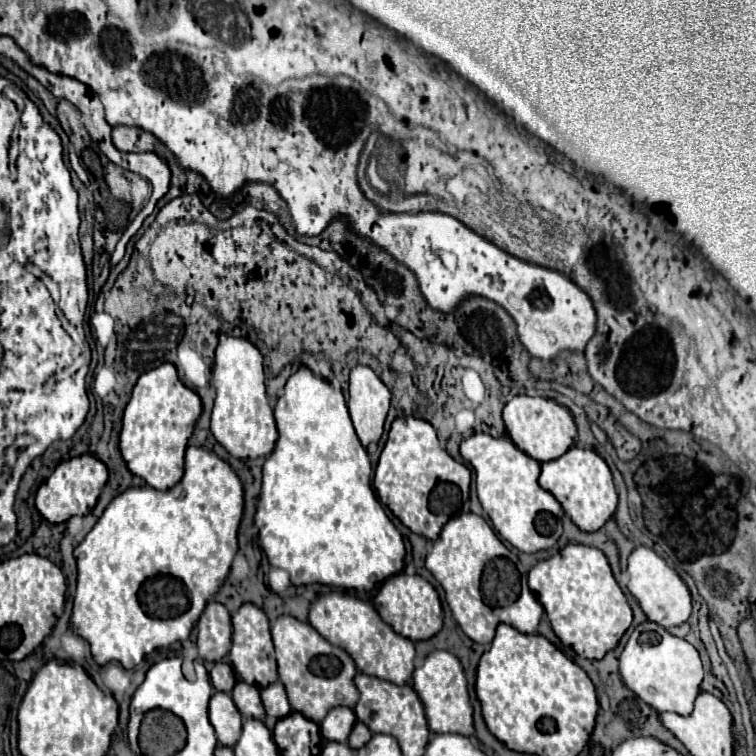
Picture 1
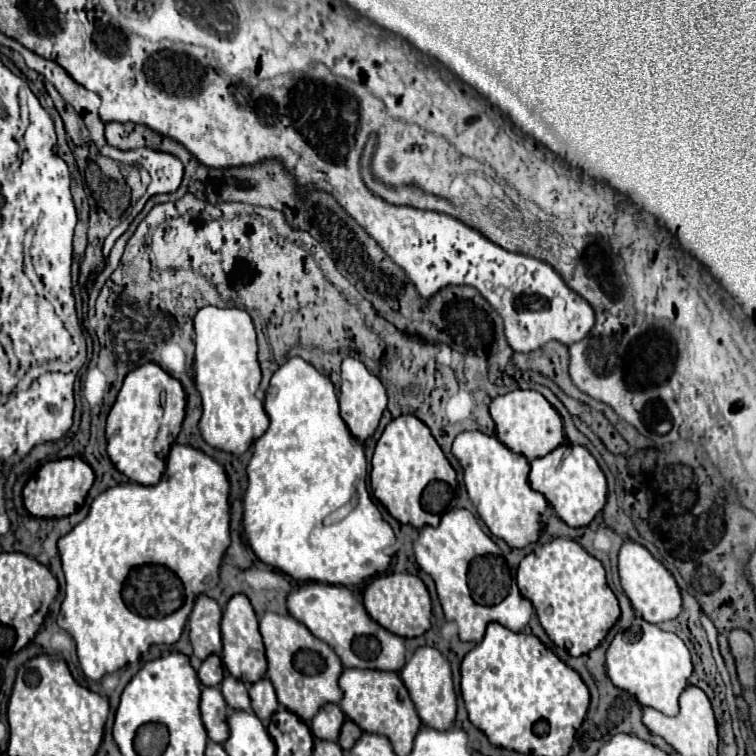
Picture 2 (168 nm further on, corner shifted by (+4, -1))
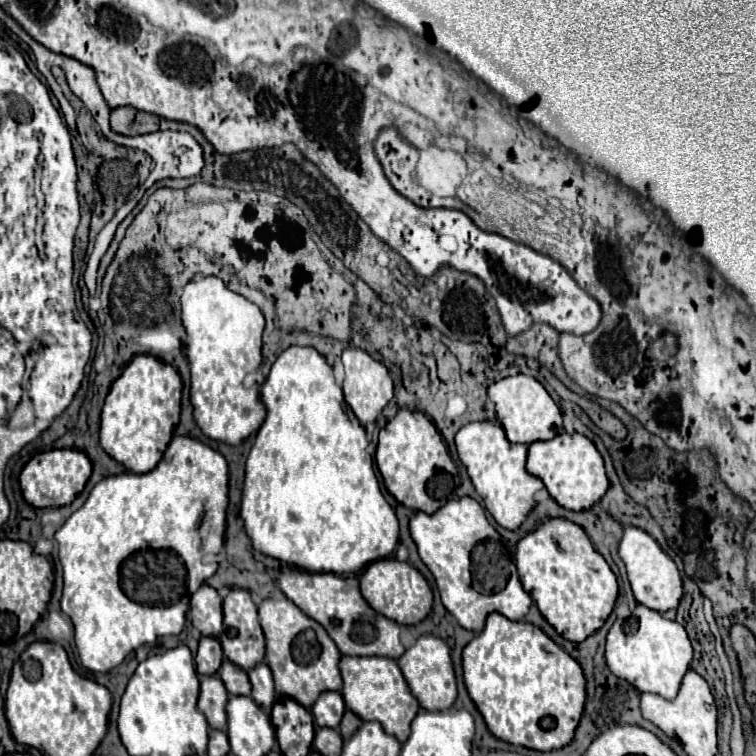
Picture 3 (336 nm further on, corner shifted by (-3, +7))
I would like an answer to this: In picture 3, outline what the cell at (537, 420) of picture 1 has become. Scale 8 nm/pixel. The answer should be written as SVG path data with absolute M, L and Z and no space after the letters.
M517 374L517 376L509 376L509 378L503 378L495 384L491 384L489 386L489 398L495 404L499 422L503 426L509 442L529 446L533 442L551 440L563 432L563 416L561 416L559 406L547 394L543 384L531 376Z

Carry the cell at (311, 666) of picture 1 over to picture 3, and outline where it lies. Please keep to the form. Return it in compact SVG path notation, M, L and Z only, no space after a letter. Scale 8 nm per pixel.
M263 600L259 604L259 622L267 640L265 662L273 672L277 694L289 696L301 706L311 708L323 692L339 692L343 688L343 678L339 672L339 648L325 628L313 618L305 616L291 600Z

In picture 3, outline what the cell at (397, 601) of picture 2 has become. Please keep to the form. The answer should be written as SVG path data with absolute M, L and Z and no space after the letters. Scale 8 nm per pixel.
M385 558L385 560L377 560L373 562L363 574L361 574L361 592L365 596L365 600L369 602L369 606L383 614L385 618L395 620L401 626L411 626L411 624L419 624L423 618L427 618L427 614L431 612L433 606L433 592L429 588L429 582L425 580L425 576L411 566L409 562L399 562L395 558Z

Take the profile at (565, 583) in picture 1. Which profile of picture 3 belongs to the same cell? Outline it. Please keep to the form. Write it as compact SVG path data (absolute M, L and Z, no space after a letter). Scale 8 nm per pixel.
M549 518L517 544L517 572L543 618L571 642L583 642L609 618L617 600L617 578L593 548L585 530L563 518Z

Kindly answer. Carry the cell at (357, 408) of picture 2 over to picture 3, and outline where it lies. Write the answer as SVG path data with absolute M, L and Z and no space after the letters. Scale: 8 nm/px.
M347 348L343 352L343 364L345 364L345 382L343 382L343 394L345 402L357 416L357 420L365 426L369 422L375 422L377 416L383 412L383 408L391 402L393 398L393 380L387 372L387 368L373 360L365 350L361 348Z

